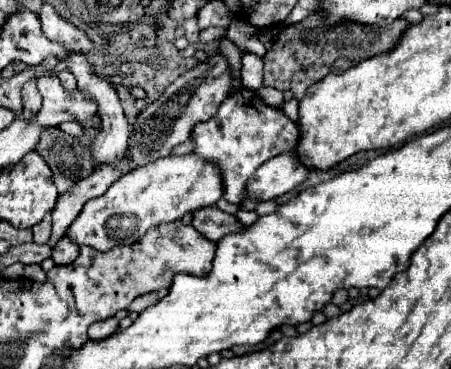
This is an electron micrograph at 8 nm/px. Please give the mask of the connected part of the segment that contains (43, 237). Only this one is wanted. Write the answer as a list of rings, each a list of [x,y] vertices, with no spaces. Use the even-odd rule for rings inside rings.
[[[48,212],[48,216],[44,216],[44,220],[40,224],[36,224],[36,228],[32,228],[34,232],[34,242],[36,244],[46,244],[48,236],[50,236],[50,226],[52,226],[52,216]]]

